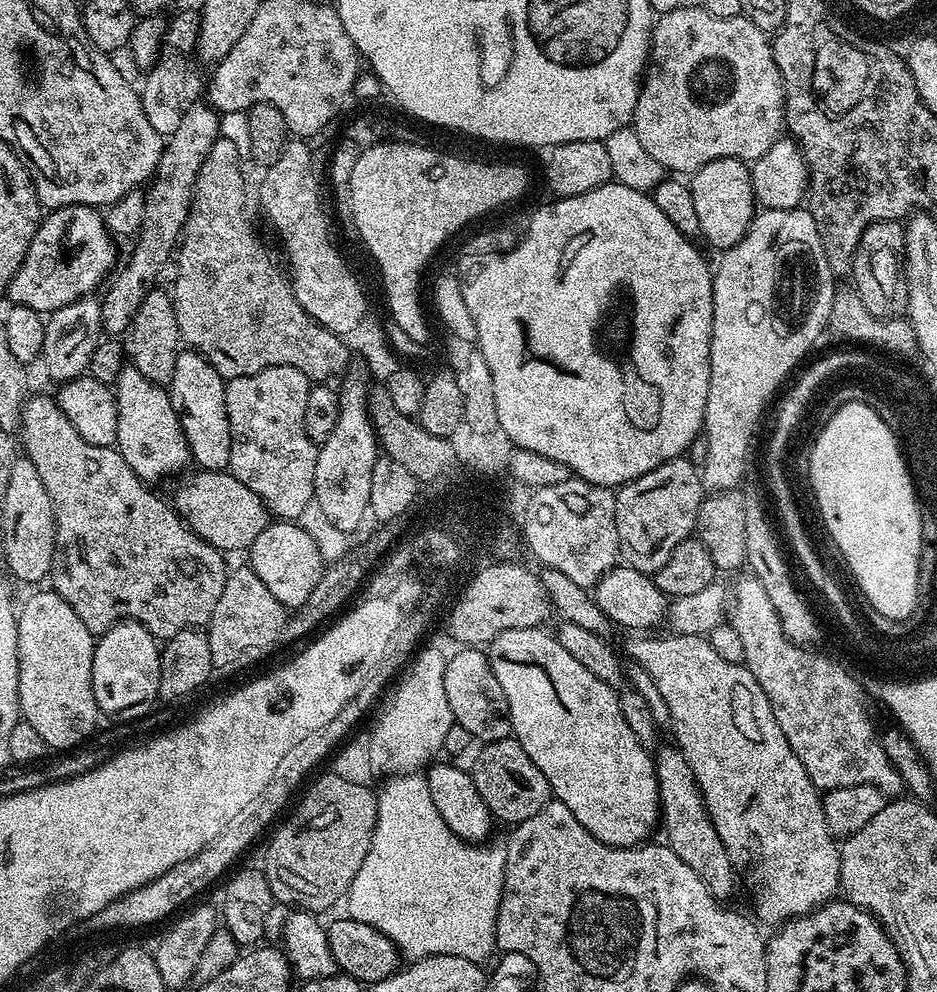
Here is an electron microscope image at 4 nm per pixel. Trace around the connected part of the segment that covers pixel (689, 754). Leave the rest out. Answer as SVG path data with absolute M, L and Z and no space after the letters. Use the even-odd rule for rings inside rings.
M632 634L628 641L625 642L623 651L628 651L627 659L629 661L641 664L654 678L654 686L658 686L662 698L666 698L666 706L670 706L670 718L672 719L671 731L676 732L675 743L690 764L690 768L697 778L697 784L701 788L704 796L705 806L709 810L709 816L713 820L714 828L726 848L732 867L737 873L744 872L744 880L748 883L748 888L752 891L752 904L756 907L754 913L755 919L761 925L772 924L779 926L786 920L793 920L796 916L805 916L815 908L821 908L824 904L829 903L837 895L840 886L840 850L838 847L837 837L826 822L824 813L824 802L822 799L821 789L814 786L810 774L806 774L806 766L798 762L798 754L790 750L790 742L786 742L786 734L782 734L782 726L778 726L778 718L774 718L774 710L770 706L770 698L758 686L754 674L744 664L735 664L726 662L726 658L721 658L718 650L714 650L712 643L703 636L678 636L667 634L668 636L652 636L656 634Z

